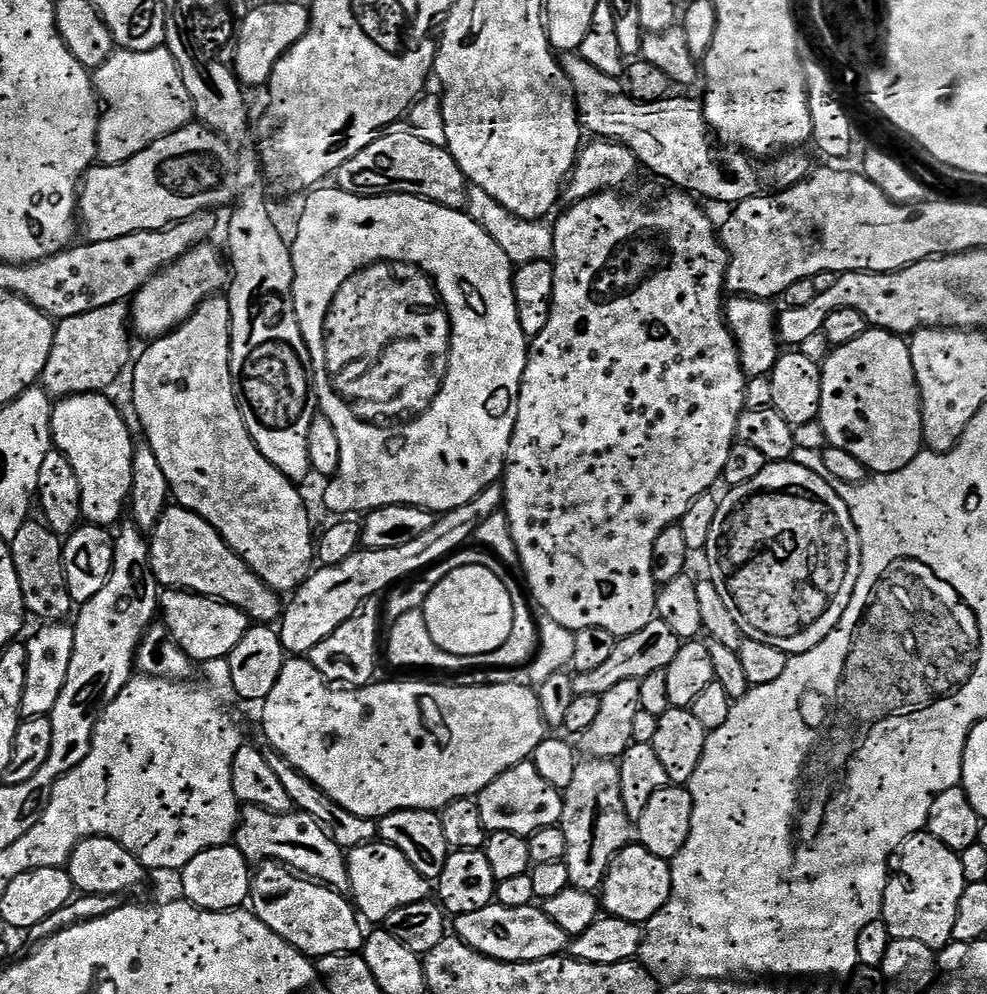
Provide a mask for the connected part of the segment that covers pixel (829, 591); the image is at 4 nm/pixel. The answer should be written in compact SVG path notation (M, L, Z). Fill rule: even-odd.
M768 462L760 474L745 485L733 487L725 491L725 496L720 500L720 509L710 530L706 557L708 556L708 572L713 586L722 594L722 602L730 609L734 622L738 622L740 635L744 640L766 642L766 646L774 646L778 650L789 654L809 652L827 638L835 628L840 627L840 619L852 601L854 590L858 586L860 577L860 539L856 529L856 520L850 518L848 501L843 500L835 493L826 481L811 473L802 465L793 462Z

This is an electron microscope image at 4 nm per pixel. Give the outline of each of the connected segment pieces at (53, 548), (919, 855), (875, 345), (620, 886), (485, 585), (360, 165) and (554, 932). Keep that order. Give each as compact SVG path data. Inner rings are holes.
M29 520L19 530L18 537L10 542L14 570L18 570L18 586L22 586L27 615L37 616L40 622L58 624L67 621L67 616L71 617L74 612L74 601L68 589L64 569L64 542L45 523L38 522Z
M927 830L915 832L898 853L900 869L888 878L882 919L893 940L913 940L943 950L953 943L954 918L958 918L958 898L962 898L964 875L960 853L938 842Z
M869 327L868 331L862 334L862 338L854 338L854 342L850 342L841 348L832 348L822 361L820 369L822 398L820 399L818 421L825 428L825 436L831 447L838 450L846 450L846 454L854 454L854 458L858 458L858 462L862 462L862 466L866 466L869 473L872 474L885 476L891 472L902 470L907 464L914 462L914 458L924 448L924 427L922 426L922 410L920 409L920 391L914 378L914 362L910 362L910 350L908 346L909 341L903 335L895 332L887 332L881 328Z
M630 842L616 856L608 868L602 885L602 908L609 917L644 926L666 902L672 893L672 865L667 860L650 854L638 842Z
M464 564L448 571L446 578L430 590L422 611L430 638L452 658L485 656L498 650L514 626L514 606L506 580L480 564Z
M393 126L377 135L366 150L358 150L336 172L334 180L343 192L359 196L417 196L447 208L463 209L468 203L468 180L447 150L426 142L417 132Z
M495 902L474 910L474 914L462 914L454 920L455 935L466 946L478 954L501 960L507 964L525 964L538 962L542 958L561 955L569 947L570 938L556 925L543 907L527 904L526 906L502 906Z

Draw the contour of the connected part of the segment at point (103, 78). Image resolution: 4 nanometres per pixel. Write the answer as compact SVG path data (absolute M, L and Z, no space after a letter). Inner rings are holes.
M161 46L149 52L113 51L102 67L95 69L94 83L96 95L100 97L102 115L100 129L96 135L96 146L104 152L109 161L119 162L134 158L132 148L140 152L150 146L158 138L166 138L166 134L174 134L188 124L193 123L194 109L190 94L186 94L186 82L182 82L182 74L178 70L178 62L168 53L167 47Z

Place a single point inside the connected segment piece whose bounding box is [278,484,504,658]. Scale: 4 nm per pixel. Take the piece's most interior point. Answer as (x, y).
(330, 596)

